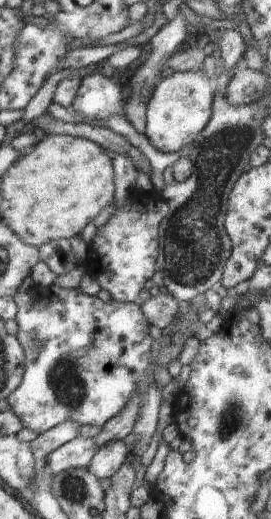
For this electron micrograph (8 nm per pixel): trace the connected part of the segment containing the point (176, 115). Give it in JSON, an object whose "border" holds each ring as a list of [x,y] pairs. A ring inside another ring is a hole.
{"border":[[[204,71],[173,73],[161,81],[147,104],[147,128],[149,144],[164,153],[190,148],[195,137],[207,127],[211,119],[211,107],[215,97],[214,80]]]}

